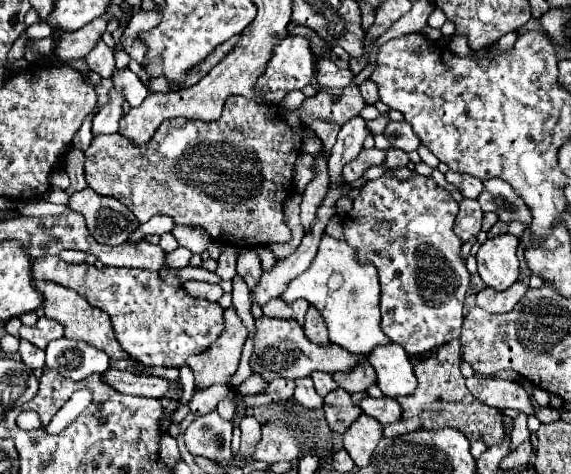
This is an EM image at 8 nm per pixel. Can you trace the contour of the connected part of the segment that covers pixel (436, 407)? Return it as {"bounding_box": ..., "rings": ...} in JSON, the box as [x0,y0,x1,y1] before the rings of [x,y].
{"bounding_box":[385,339,503,447],"rings":[[[457,339],[441,345],[429,359],[421,361],[415,365],[415,375],[419,381],[419,387],[413,395],[397,399],[403,407],[403,417],[397,423],[385,425],[385,437],[397,437],[405,435],[409,431],[417,429],[445,429],[445,427],[455,427],[461,429],[467,439],[471,441],[485,441],[489,447],[495,443],[503,441],[503,417],[501,411],[495,407],[487,407],[481,401],[473,399],[469,395],[469,389],[465,387],[465,377],[461,375],[461,343]]]}

